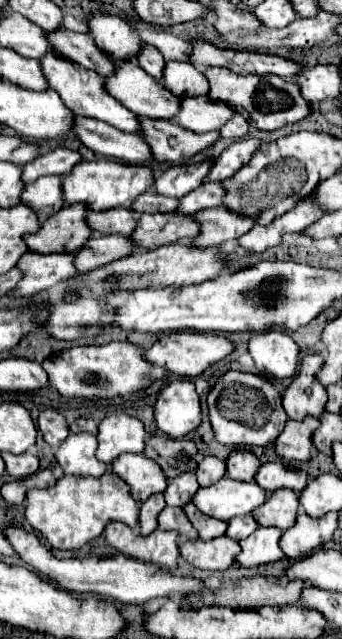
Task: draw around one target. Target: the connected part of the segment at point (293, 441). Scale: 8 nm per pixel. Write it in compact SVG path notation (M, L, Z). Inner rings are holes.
M306 415L302 421L288 419L284 431L274 441L276 455L286 461L306 461L310 459L310 431L318 427L318 419Z

